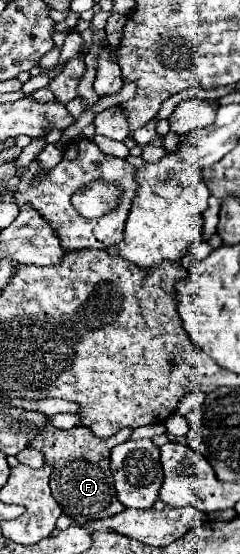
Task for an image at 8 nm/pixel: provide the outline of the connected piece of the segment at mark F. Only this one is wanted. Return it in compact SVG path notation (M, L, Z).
M48 427L42 431L42 435L30 445L44 453L46 463L52 467L52 495L60 503L62 511L72 517L76 523L94 521L94 519L106 519L124 509L124 505L116 499L114 493L114 477L110 471L110 451L118 443L128 441L132 435L130 427L124 427L116 431L112 437L96 437L86 427L74 427L74 429L56 429Z

